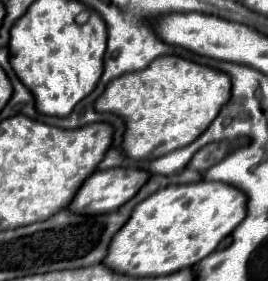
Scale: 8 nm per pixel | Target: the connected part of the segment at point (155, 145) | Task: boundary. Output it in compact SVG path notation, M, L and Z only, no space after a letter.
M166 55L166 57L154 59L150 67L144 71L128 73L108 83L106 91L96 99L96 111L98 113L110 111L124 119L126 131L124 131L124 141L120 145L120 151L124 157L132 161L152 161L184 145L190 145L212 123L212 119L218 115L218 111L228 99L230 99L230 77L226 73L174 57L174 55Z

